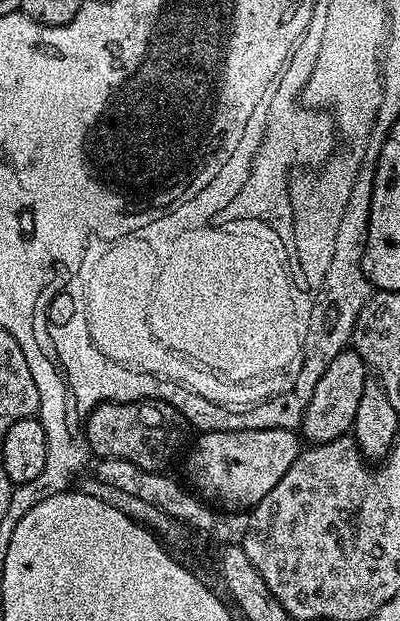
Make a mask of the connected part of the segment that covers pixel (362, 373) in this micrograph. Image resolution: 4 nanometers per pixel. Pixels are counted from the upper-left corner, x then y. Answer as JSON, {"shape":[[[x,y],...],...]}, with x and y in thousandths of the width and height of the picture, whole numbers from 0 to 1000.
{"shape":[[[883,562],[853,565],[810,594],[810,607],[790,614],[790,626],[755,667],[753,699],[775,705],[778,715],[793,717],[845,707],[868,699],[885,686],[890,659],[900,654],[900,633],[910,633],[910,620],[920,609],[920,593],[910,580]]]}

